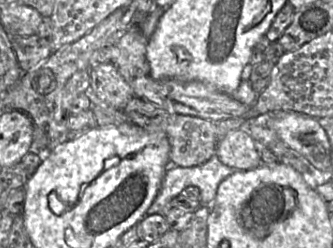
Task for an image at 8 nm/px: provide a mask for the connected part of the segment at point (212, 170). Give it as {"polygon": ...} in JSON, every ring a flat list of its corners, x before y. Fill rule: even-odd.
{"polygon":[[216,155,199,166,179,167,170,165,147,214,164,214,167,203,182,194,183,190,189,186,199,188,200,202,203,206,211,206,216,198,220,183,236,171,238,170,224,165]]}

